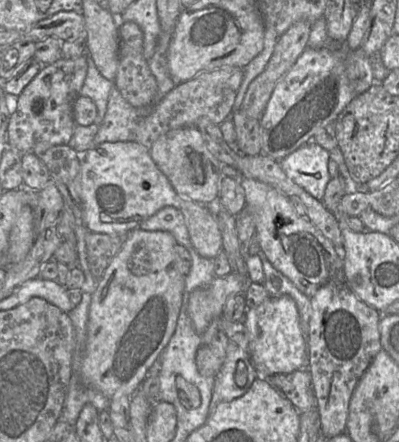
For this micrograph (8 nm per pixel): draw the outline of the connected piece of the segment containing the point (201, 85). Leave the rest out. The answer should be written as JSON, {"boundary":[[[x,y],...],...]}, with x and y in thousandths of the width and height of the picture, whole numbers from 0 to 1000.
{"boundary":[[[596,152],[549,154],[506,163],[479,181],[444,188],[391,238],[376,260],[343,276],[338,283],[338,319],[376,337],[381,326],[409,303],[434,292],[489,285],[494,271],[509,265],[536,281],[554,283],[584,256],[586,229],[612,172],[609,156]]]}

